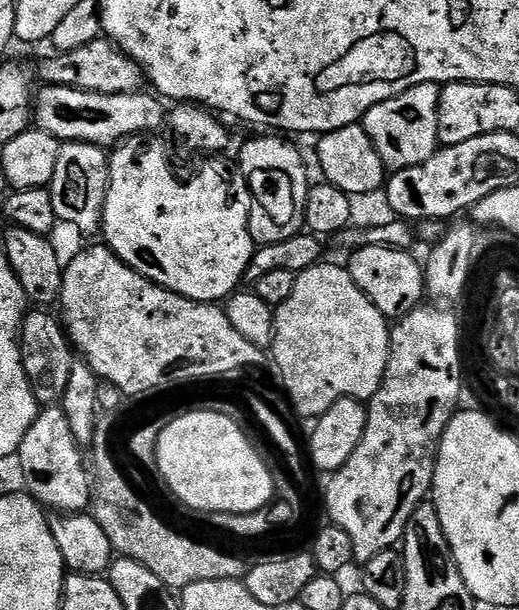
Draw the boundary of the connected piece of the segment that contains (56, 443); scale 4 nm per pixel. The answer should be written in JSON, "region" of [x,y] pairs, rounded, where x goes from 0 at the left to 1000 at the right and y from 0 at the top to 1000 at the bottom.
{"region":[[[102,662],[79,670],[69,680],[66,695],[58,695],[58,708],[42,721],[35,739],[39,751],[39,770],[46,775],[46,790],[52,808],[60,810],[79,830],[100,839],[118,843],[150,843],[171,834],[177,820],[179,785],[173,782],[171,766],[166,762],[166,751],[158,746],[158,733],[146,725],[141,708],[135,705],[135,693],[114,664]]]}

